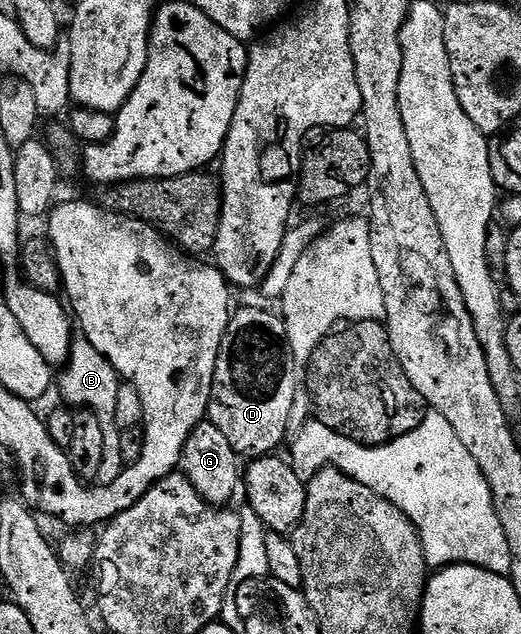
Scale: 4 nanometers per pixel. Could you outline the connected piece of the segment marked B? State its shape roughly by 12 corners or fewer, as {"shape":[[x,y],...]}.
{"shape":[[73,338],[60,395],[102,425],[98,480],[126,466],[116,423],[120,374],[90,341]]}

